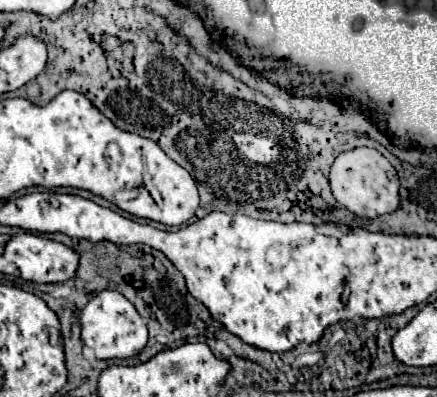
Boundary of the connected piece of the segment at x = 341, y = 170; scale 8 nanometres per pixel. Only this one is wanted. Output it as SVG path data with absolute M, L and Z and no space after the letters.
M360 146L348 152L342 152L332 164L330 186L332 186L334 198L356 216L376 218L376 216L394 212L400 206L400 200L398 200L400 180L396 176L396 170L388 162L388 158L382 156L376 148Z

